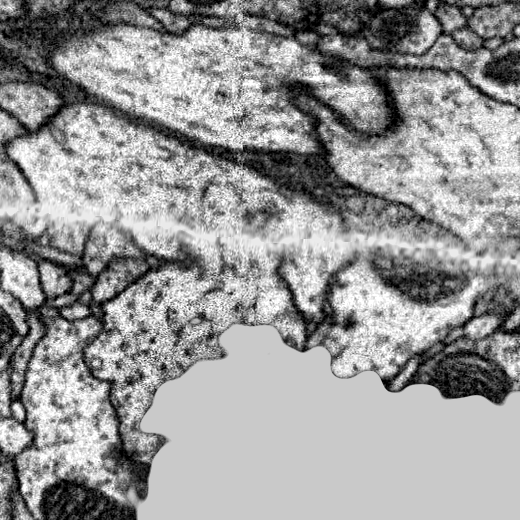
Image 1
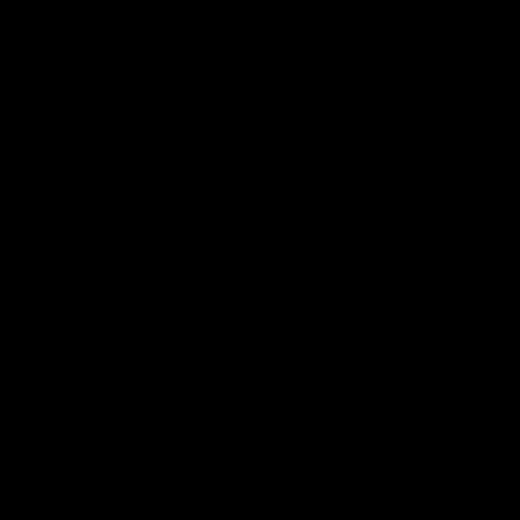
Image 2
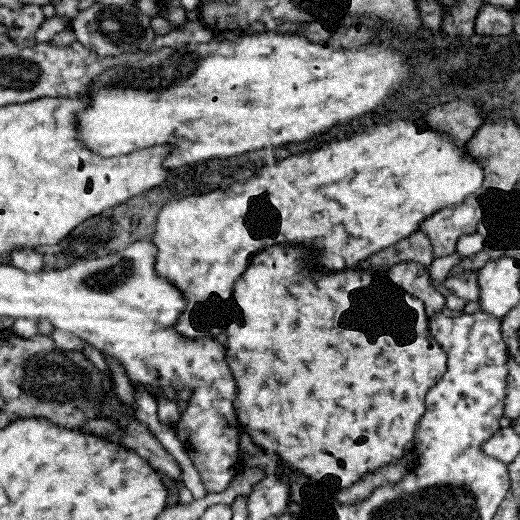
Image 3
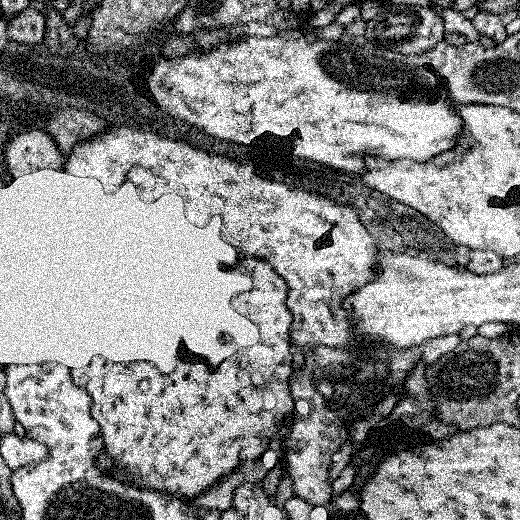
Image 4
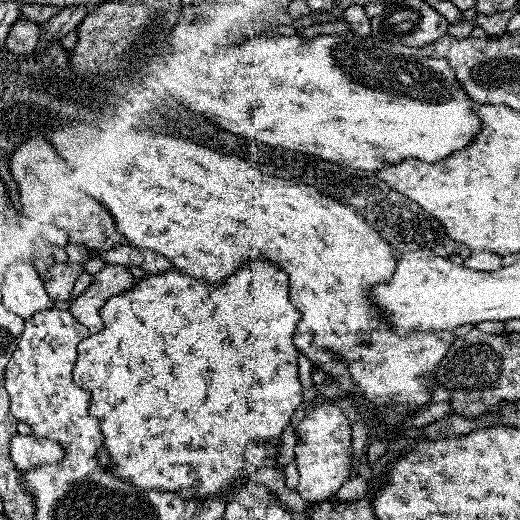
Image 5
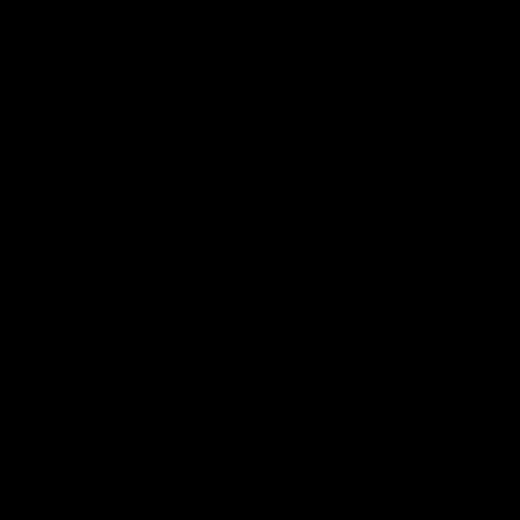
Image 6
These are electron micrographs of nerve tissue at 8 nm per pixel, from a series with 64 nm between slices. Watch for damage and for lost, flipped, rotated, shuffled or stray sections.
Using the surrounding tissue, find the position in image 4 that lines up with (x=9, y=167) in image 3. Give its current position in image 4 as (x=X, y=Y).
(x=510, y=167)

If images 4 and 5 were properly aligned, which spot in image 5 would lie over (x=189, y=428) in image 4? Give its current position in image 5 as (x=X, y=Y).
(x=194, y=423)

